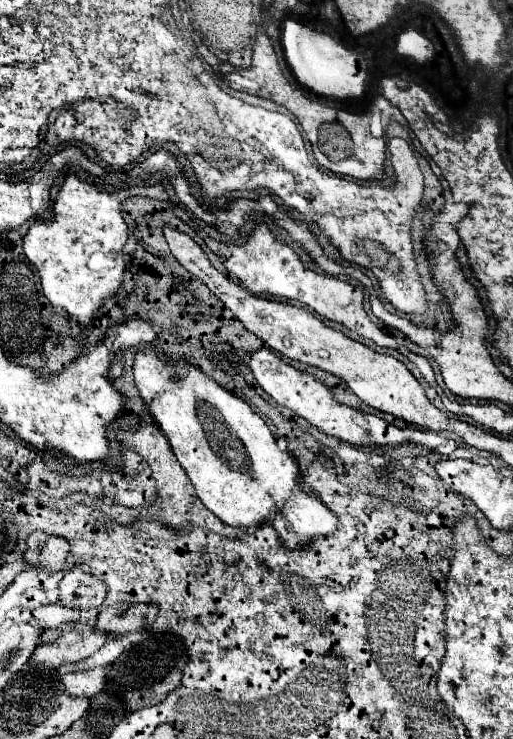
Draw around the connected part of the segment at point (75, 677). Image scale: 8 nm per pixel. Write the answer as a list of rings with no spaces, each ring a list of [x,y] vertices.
[[[105,669],[75,671],[61,677],[63,689],[71,697],[95,697],[105,685]]]

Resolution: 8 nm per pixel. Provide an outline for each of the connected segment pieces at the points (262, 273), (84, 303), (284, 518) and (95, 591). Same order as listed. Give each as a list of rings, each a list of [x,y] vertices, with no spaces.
[[[259,225],[251,233],[249,243],[245,243],[241,247],[221,245],[219,251],[225,255],[223,263],[225,263],[227,271],[231,275],[235,275],[239,279],[239,283],[245,289],[249,289],[251,293],[255,293],[255,295],[263,293],[263,295],[271,295],[271,297],[287,297],[293,301],[301,301],[301,303],[309,305],[311,309],[315,309],[321,317],[325,317],[333,323],[339,323],[361,337],[373,339],[381,347],[391,347],[391,341],[387,339],[387,335],[365,313],[361,287],[355,287],[351,283],[347,283],[345,279],[329,277],[325,273],[317,273],[313,269],[307,269],[299,261],[297,253],[289,245],[275,239],[275,235],[265,225]]]
[[[69,175],[55,199],[53,223],[31,225],[23,239],[25,255],[35,265],[41,277],[43,295],[49,299],[51,305],[63,307],[71,317],[75,317],[81,329],[87,329],[95,317],[103,315],[105,301],[113,299],[123,283],[123,273],[125,273],[123,245],[129,237],[129,229],[121,215],[121,201],[125,201],[125,197],[127,197],[125,191],[121,193],[97,191],[93,185],[77,179],[75,175]]]
[[[139,351],[135,355],[133,375],[143,401],[149,405],[149,411],[153,413],[157,425],[169,439],[181,467],[185,467],[185,473],[189,475],[197,491],[197,497],[225,525],[253,527],[267,523],[277,531],[279,541],[285,549],[305,549],[317,535],[335,533],[339,525],[337,515],[319,499],[317,493],[303,489],[299,465],[289,457],[289,453],[279,451],[275,437],[271,435],[265,421],[257,413],[253,413],[245,401],[225,391],[193,365],[181,361],[177,363],[177,367],[171,367],[163,357],[157,357],[151,351]]]
[[[79,569],[67,571],[59,583],[59,603],[71,609],[95,609],[105,599],[105,585]]]

